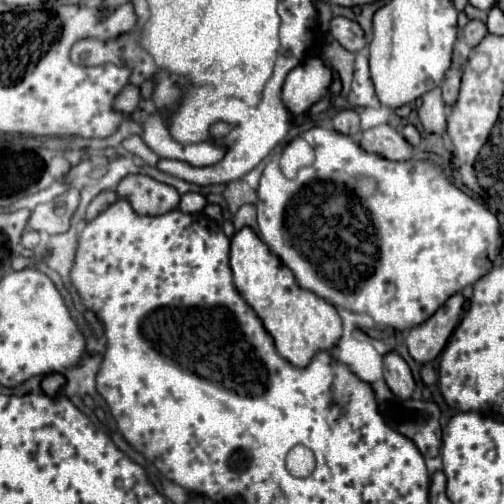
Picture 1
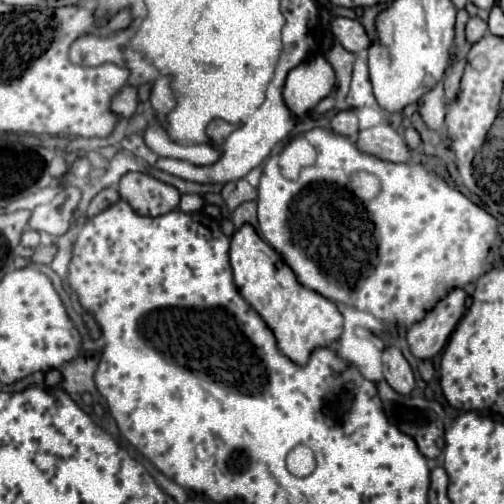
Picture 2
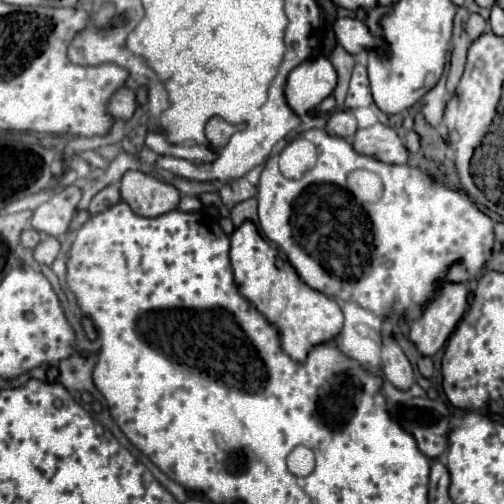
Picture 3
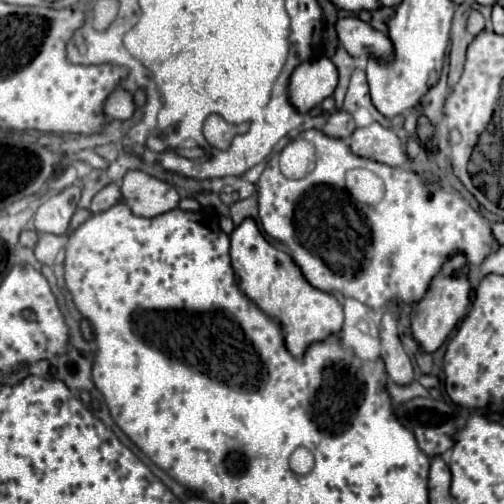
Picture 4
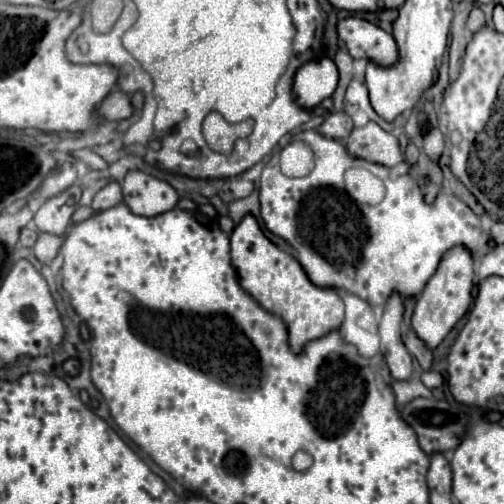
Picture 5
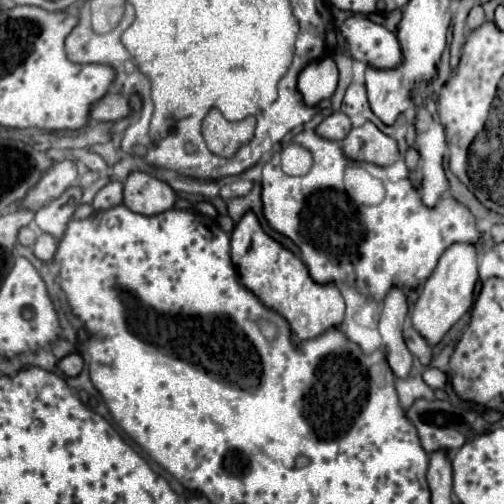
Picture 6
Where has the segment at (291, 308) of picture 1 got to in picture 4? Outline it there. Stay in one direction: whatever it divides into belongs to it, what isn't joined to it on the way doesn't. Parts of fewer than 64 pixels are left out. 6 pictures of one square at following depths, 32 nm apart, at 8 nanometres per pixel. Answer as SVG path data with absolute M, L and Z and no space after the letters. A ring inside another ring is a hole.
M246 218L230 234L230 256L232 268L236 272L240 290L252 298L262 312L280 320L286 334L286 348L292 356L300 358L308 344L328 338L330 334L340 332L344 322L344 310L340 300L308 284L296 262L282 250L276 250L258 230L258 224L252 218Z

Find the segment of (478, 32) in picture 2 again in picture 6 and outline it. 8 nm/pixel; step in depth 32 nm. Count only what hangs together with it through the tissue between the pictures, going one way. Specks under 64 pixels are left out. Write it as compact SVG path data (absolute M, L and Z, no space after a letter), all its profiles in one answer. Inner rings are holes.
M476 4L476 6L470 10L468 18L466 18L466 26L468 26L470 30L474 30L474 28L478 28L484 20L486 20L486 18L484 18L484 10L482 10L480 4Z

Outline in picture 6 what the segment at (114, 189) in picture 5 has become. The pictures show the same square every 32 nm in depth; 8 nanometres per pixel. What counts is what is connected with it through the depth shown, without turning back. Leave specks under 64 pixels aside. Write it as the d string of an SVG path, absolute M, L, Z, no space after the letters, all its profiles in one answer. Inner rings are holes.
M112 180L108 182L94 198L92 206L96 210L108 210L112 206L118 206L122 202L122 190L124 190L124 184L120 180Z

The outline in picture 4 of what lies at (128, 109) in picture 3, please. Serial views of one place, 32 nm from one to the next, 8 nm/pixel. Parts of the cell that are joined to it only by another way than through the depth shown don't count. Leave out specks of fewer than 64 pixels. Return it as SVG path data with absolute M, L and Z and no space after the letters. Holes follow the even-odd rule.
M116 88L104 102L104 114L108 116L108 120L128 120L134 114L134 102L132 102L132 94Z

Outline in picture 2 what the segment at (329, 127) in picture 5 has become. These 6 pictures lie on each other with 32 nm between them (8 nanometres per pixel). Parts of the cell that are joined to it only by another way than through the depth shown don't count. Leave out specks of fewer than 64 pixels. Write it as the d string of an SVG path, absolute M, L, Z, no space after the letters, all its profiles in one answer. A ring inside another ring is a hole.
M342 110L342 112L336 112L330 120L330 130L334 134L340 134L340 136L346 136L346 138L356 138L358 134L358 118L352 110Z

